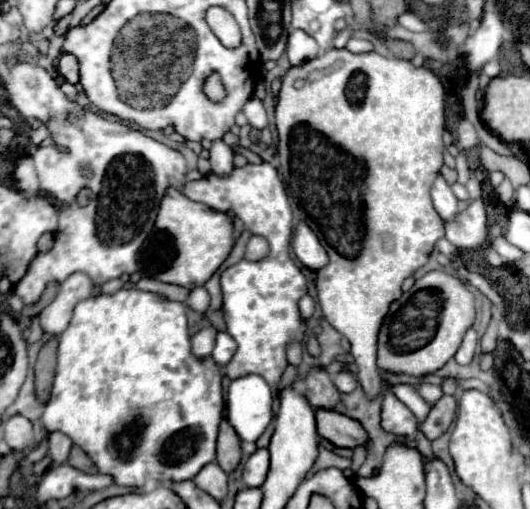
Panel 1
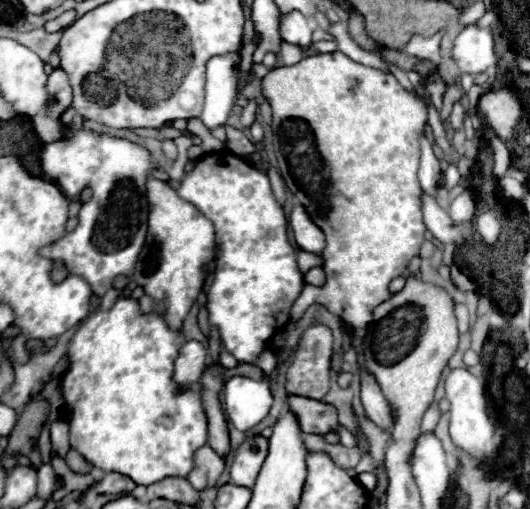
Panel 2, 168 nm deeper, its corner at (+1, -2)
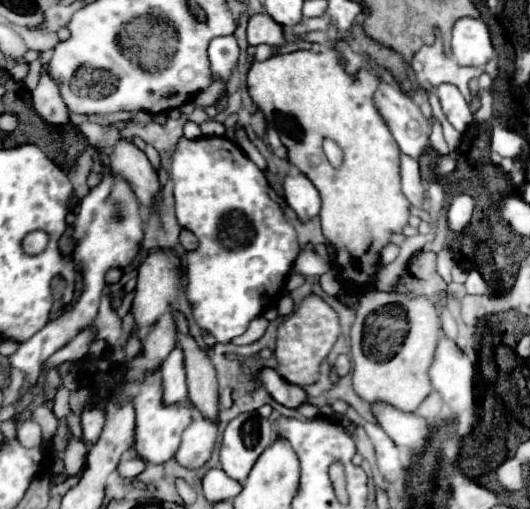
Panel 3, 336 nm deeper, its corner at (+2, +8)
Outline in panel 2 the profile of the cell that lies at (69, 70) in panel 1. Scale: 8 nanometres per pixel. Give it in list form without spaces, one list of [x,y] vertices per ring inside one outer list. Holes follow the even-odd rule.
[[[56,68],[50,76],[48,76],[48,92],[54,98],[54,104],[50,106],[50,116],[54,120],[60,118],[60,114],[72,104],[72,86],[68,80],[68,74],[62,68]]]

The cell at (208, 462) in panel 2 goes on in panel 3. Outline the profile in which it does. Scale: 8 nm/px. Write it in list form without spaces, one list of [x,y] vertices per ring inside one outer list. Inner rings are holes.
[[[193,414],[191,424],[183,430],[181,446],[175,454],[177,462],[185,468],[203,466],[215,446],[217,440],[217,422],[203,418],[201,414]]]

